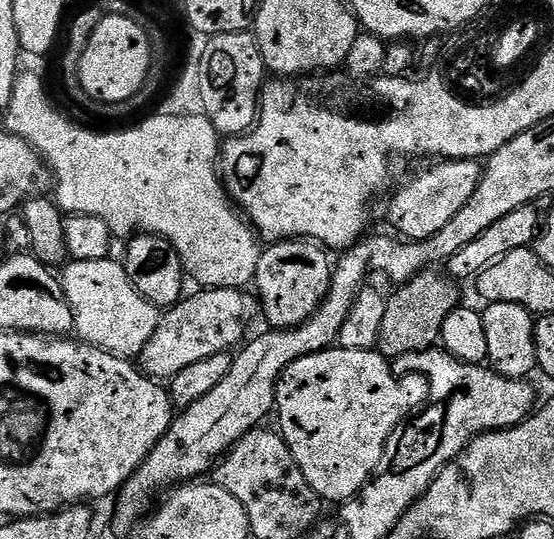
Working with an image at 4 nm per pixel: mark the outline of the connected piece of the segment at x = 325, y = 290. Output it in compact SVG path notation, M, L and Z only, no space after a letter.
M291 238L283 242L272 243L262 253L257 265L255 279L256 293L259 295L259 310L265 313L270 327L287 330L290 326L301 326L321 307L321 302L329 294L329 283L333 280L334 263L329 263L330 251L316 240L308 238Z

